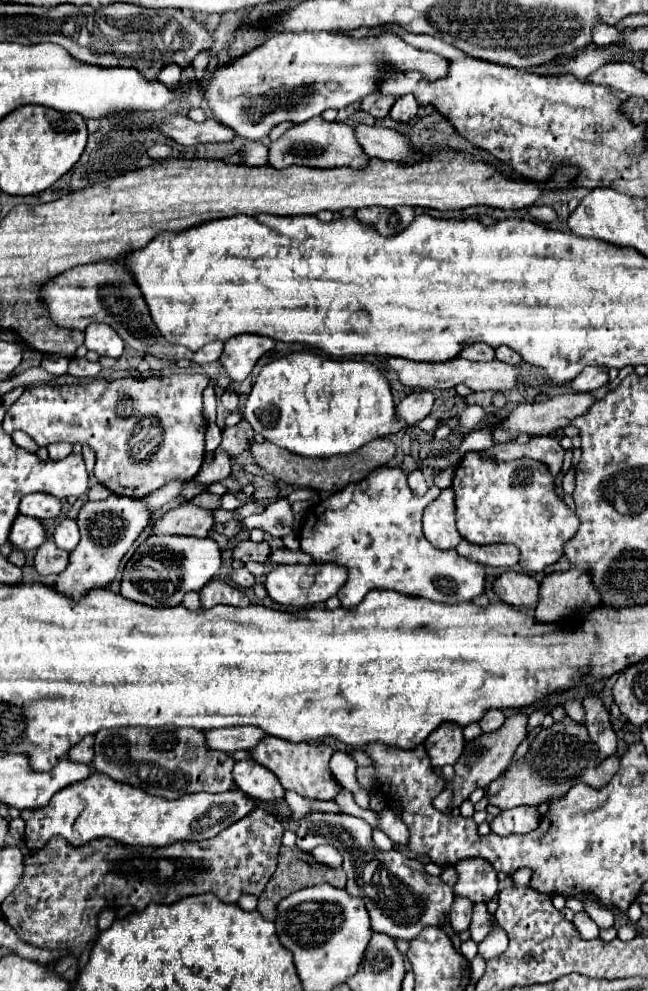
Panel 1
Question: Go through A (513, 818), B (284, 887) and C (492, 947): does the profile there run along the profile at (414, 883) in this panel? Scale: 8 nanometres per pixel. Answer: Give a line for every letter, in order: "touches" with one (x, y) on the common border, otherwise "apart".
A: apart
B: touches (345, 875)
C: apart

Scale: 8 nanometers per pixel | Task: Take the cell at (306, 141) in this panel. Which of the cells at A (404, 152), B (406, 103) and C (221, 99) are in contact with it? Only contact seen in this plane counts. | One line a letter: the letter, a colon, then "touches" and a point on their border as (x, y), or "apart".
A: touches (359, 142)
B: apart
C: touches (307, 120)

